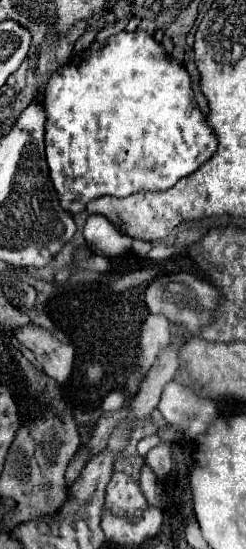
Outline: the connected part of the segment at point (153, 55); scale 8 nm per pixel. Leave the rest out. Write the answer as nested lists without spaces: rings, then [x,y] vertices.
[[[136,29],[132,33],[128,33],[128,31],[116,33],[116,35],[112,35],[112,39],[106,39],[102,43],[94,41],[84,55],[72,59],[68,65],[54,71],[52,77],[48,79],[44,91],[46,91],[44,107],[46,107],[46,117],[48,117],[46,119],[46,163],[50,169],[50,179],[58,193],[58,201],[62,203],[62,209],[66,209],[72,215],[82,213],[92,199],[98,199],[104,195],[128,197],[128,195],[134,195],[140,191],[164,191],[168,187],[172,187],[176,181],[198,171],[212,157],[212,153],[218,147],[214,129],[210,129],[204,113],[198,109],[198,103],[194,101],[190,73],[186,71],[184,65],[180,65],[174,57],[170,57],[170,53],[166,53],[162,43],[158,43],[148,31],[142,31],[142,29]]]

